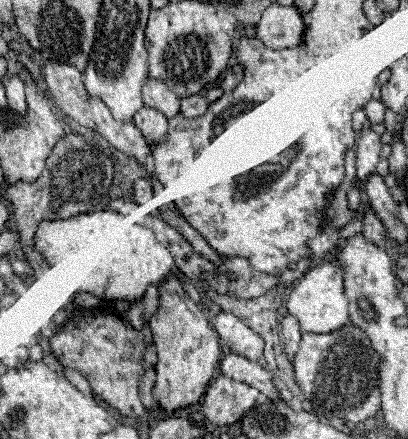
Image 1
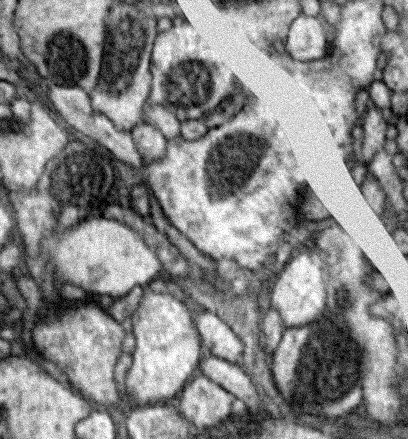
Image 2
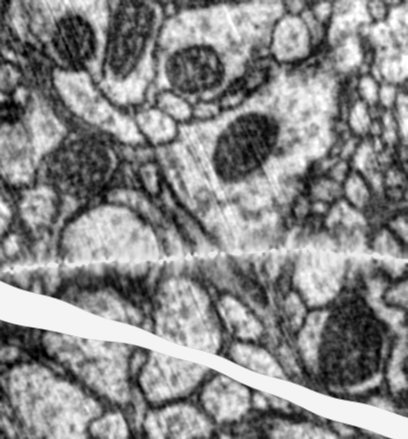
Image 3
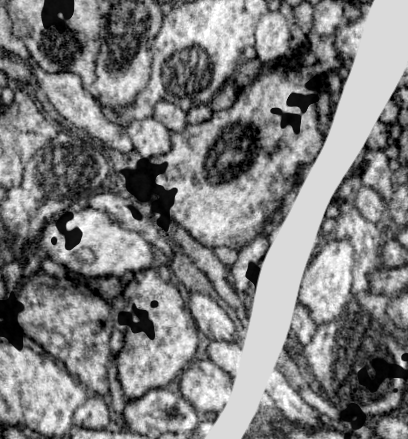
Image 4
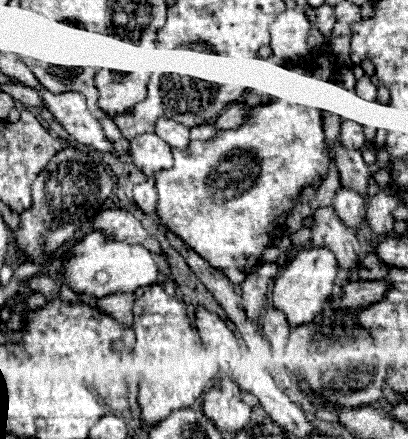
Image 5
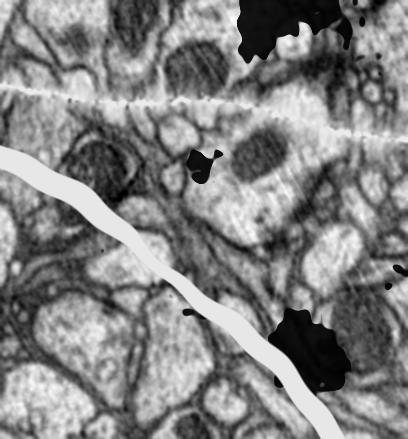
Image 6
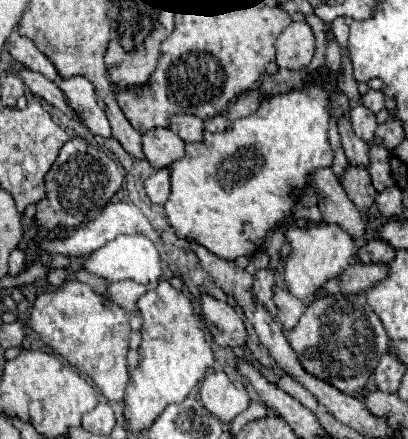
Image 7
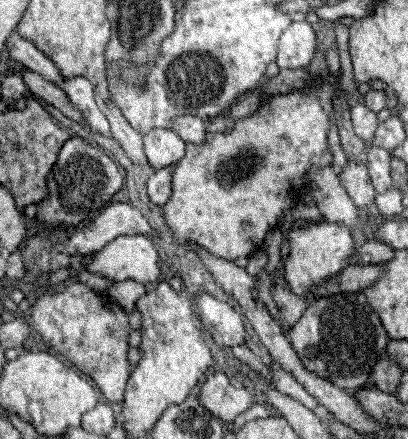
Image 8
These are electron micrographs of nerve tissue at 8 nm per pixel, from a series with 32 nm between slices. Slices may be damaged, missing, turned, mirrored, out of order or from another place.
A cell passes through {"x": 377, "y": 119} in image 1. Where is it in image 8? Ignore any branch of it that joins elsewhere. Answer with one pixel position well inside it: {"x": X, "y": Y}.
{"x": 378, "y": 100}

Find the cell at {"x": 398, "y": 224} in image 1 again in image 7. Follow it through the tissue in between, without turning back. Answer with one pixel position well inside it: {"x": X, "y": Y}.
{"x": 358, "y": 151}

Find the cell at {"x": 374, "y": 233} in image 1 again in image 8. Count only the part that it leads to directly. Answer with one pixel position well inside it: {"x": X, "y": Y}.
{"x": 355, "y": 179}

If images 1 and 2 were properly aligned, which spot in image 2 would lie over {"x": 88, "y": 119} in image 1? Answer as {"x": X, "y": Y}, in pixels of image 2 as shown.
{"x": 90, "y": 130}

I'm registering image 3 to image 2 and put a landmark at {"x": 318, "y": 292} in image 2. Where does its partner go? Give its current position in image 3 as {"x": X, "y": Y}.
{"x": 336, "y": 277}

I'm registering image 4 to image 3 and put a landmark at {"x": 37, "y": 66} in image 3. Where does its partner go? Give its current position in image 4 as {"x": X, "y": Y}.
{"x": 22, "y": 70}

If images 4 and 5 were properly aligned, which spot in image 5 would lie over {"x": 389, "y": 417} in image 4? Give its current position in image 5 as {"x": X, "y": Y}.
{"x": 369, "y": 411}

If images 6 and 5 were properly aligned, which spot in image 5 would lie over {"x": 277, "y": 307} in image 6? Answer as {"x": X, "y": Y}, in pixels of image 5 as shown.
{"x": 252, "y": 330}

